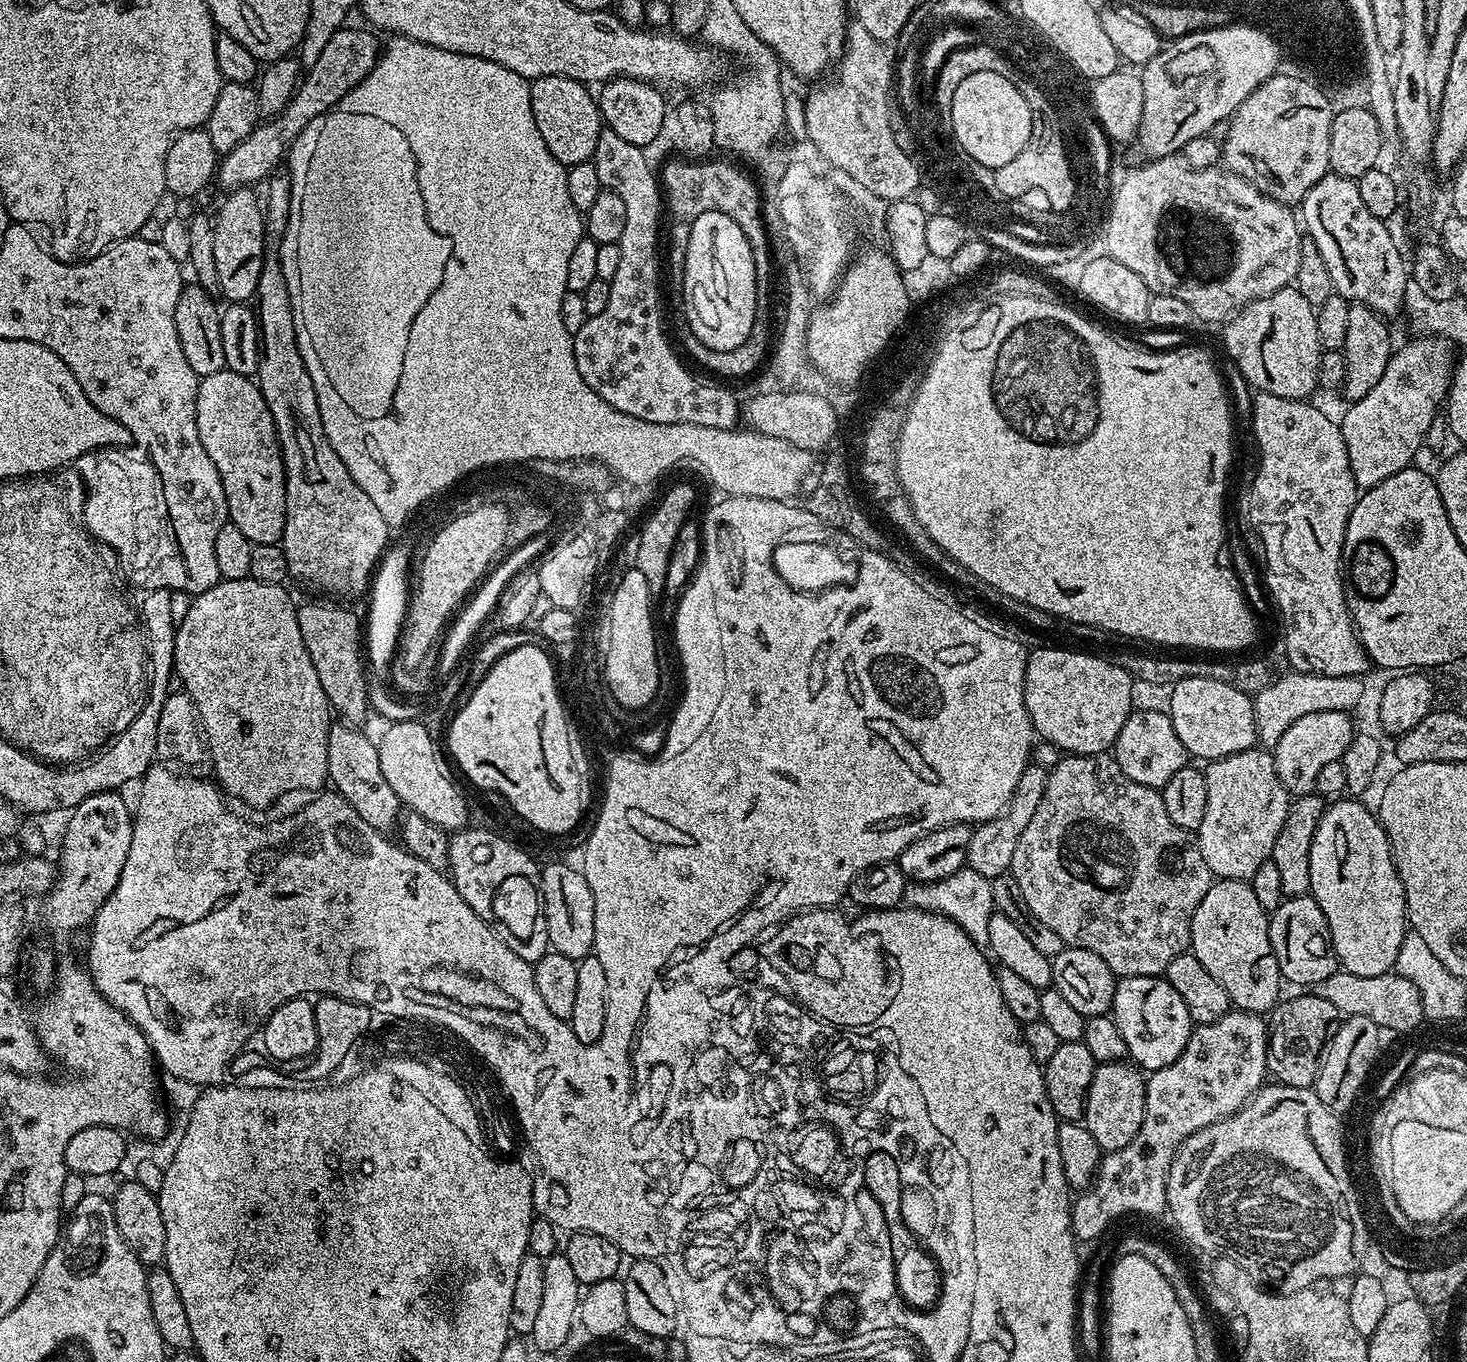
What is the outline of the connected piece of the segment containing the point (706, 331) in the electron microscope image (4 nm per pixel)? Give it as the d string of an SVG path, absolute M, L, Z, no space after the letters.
M704 213L690 224L686 232L688 249L684 255L684 316L688 319L687 331L710 350L740 348L754 326L756 314L756 282L754 256L742 229L724 214Z

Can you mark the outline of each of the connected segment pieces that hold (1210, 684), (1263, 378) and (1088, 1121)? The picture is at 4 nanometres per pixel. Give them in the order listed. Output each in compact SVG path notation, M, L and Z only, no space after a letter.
M1205 676L1182 678L1171 685L1172 697L1168 700L1166 711L1189 757L1196 759L1197 756L1203 762L1211 762L1238 754L1257 743L1256 719L1252 709L1254 700L1242 689L1235 684L1227 684L1225 680Z
M1289 286L1278 290L1274 294L1270 294L1266 298L1258 298L1253 304L1247 304L1245 308L1241 308L1239 313L1233 315L1231 319L1223 325L1224 328L1224 348L1228 351L1230 359L1236 363L1236 368L1253 384L1253 389L1256 392L1269 392L1278 398L1290 398L1291 400L1307 401L1308 396L1312 391L1317 391L1320 382L1320 357L1322 349L1320 346L1320 339L1318 338L1318 322L1316 321L1316 308L1310 302L1306 302L1306 298L1302 298L1302 294L1296 291L1295 287Z
M1110 1060L1097 1063L1090 1090L1086 1094L1083 1123L1094 1134L1101 1153L1122 1150L1134 1142L1134 1134L1144 1121L1146 1114L1146 1076L1137 1065L1124 1060Z

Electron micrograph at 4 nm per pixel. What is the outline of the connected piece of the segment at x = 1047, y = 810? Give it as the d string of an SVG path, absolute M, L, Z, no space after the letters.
M1100 752L1097 756L1073 756L1065 755L1056 765L1051 765L1046 782L1046 790L1042 794L1042 802L1038 810L1034 810L1034 818L1022 830L1018 838L1018 846L1014 850L1011 874L1018 878L1018 886L1022 886L1022 894L1026 897L1026 903L1030 910L1058 934L1058 938L1064 940L1070 948L1085 948L1098 958L1102 958L1110 966L1112 975L1121 976L1164 976L1167 973L1170 962L1178 958L1178 954L1189 951L1192 942L1192 919L1202 902L1202 898L1210 890L1214 882L1212 871L1206 866L1206 858L1202 858L1199 843L1194 839L1193 833L1182 830L1170 822L1170 814L1166 814L1166 806L1162 802L1160 792L1150 786L1142 786L1126 774L1118 766L1115 755L1108 752Z

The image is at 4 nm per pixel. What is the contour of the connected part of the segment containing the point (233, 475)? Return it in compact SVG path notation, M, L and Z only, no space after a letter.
M229 370L203 377L198 386L196 421L198 438L202 438L206 454L210 454L210 462L218 466L218 474L226 490L228 518L231 524L238 526L238 530L242 530L242 534L246 534L246 538L250 538L253 545L264 543L279 545L284 539L286 526L284 459L280 457L280 443L276 437L274 418L270 418L270 410L262 398L259 384L247 375Z

